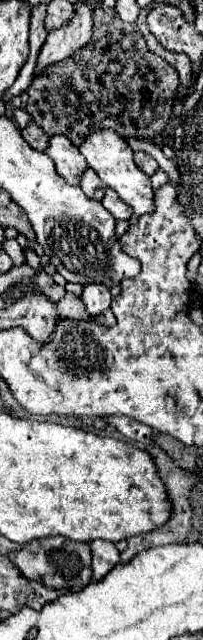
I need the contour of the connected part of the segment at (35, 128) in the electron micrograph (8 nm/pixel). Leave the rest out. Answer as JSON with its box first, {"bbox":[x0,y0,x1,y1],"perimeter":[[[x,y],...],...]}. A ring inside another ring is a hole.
{"bbox":[21,123,49,153],"perimeter":[[[35,123],[27,125],[25,129],[21,129],[21,135],[23,135],[23,139],[25,139],[33,149],[37,149],[37,151],[41,151],[41,153],[47,151],[47,147],[49,147],[49,137],[43,133],[43,129],[39,129],[39,125],[35,125]]]}

